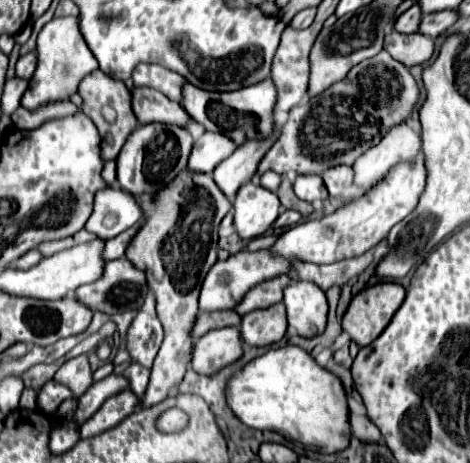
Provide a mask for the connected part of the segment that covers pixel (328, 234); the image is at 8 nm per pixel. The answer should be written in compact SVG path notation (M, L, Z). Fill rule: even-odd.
M420 151L414 161L394 165L384 175L384 179L380 179L380 183L376 183L370 191L366 191L358 199L342 205L332 215L290 227L276 239L276 243L268 251L274 257L288 259L290 263L308 261L318 265L362 255L364 251L378 245L396 223L406 219L416 209L420 193L424 193L424 185L426 185L426 161L424 153Z

